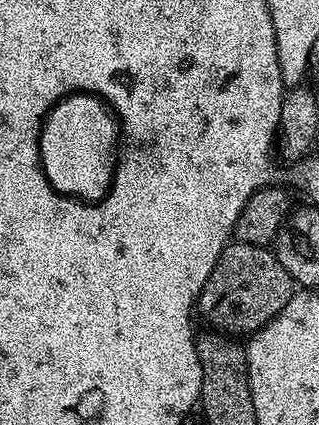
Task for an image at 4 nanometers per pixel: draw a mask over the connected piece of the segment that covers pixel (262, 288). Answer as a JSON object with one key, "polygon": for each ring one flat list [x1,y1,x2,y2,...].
{"polygon":[[232,242,222,250,210,278,202,286,198,316,212,327,209,329,240,338,243,332,253,334,266,326,290,302,293,293,293,278,278,262,275,251,259,244]]}

